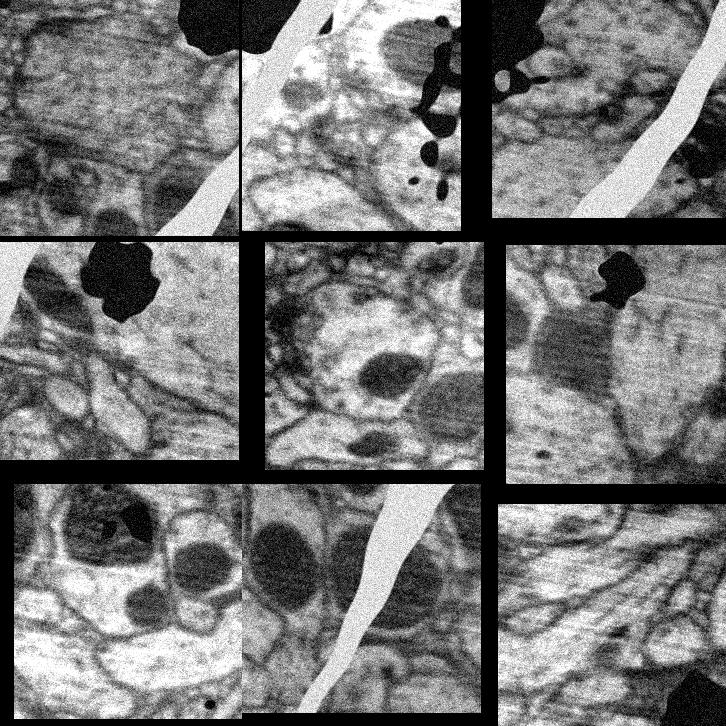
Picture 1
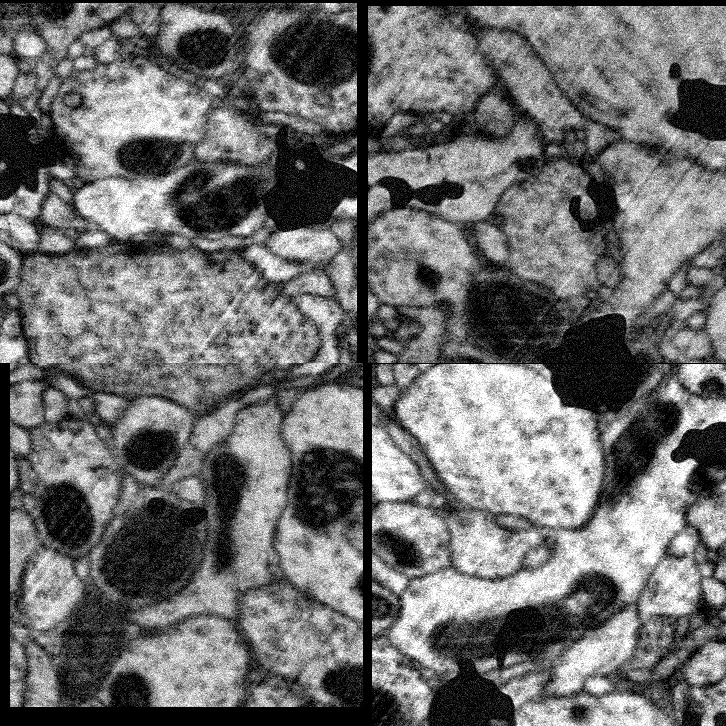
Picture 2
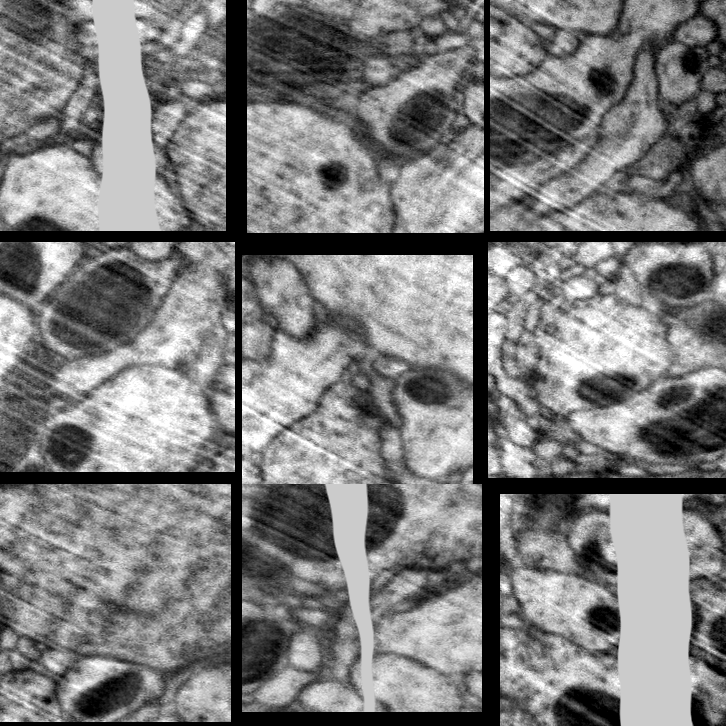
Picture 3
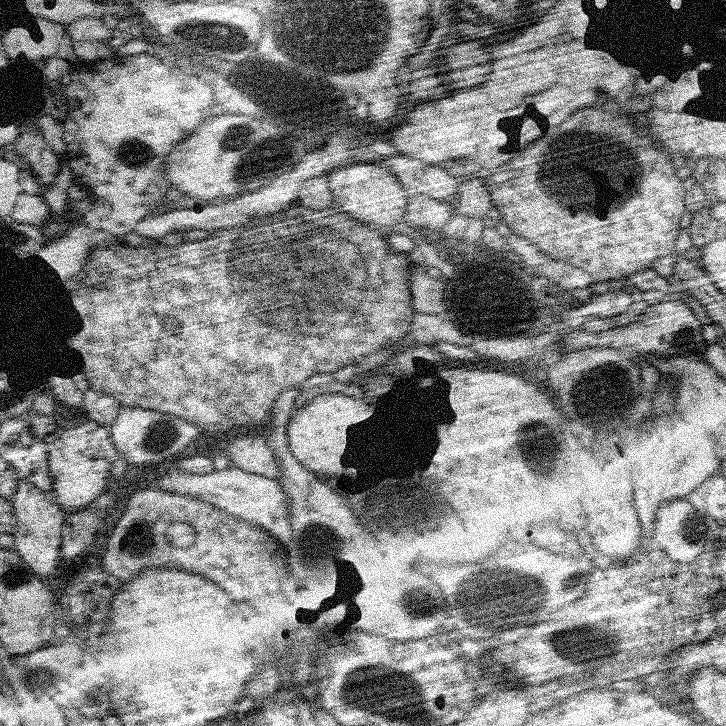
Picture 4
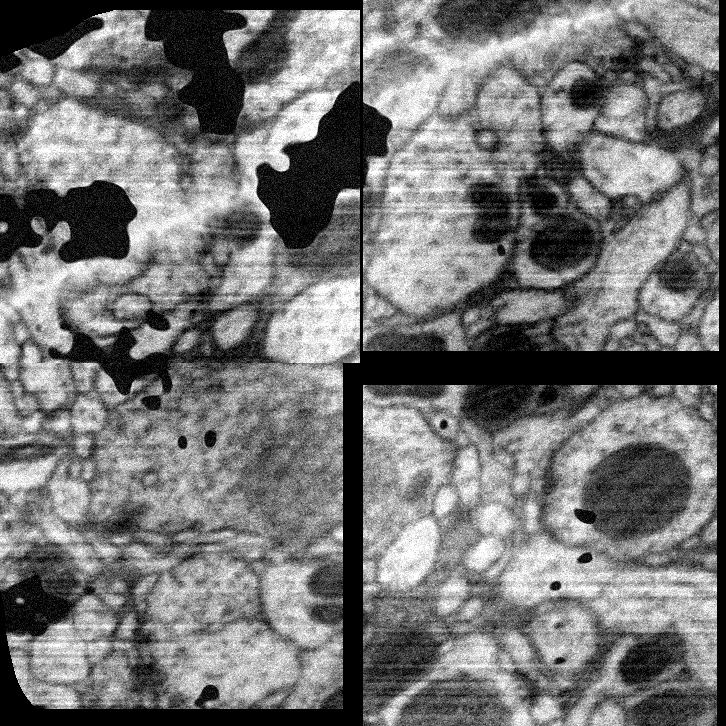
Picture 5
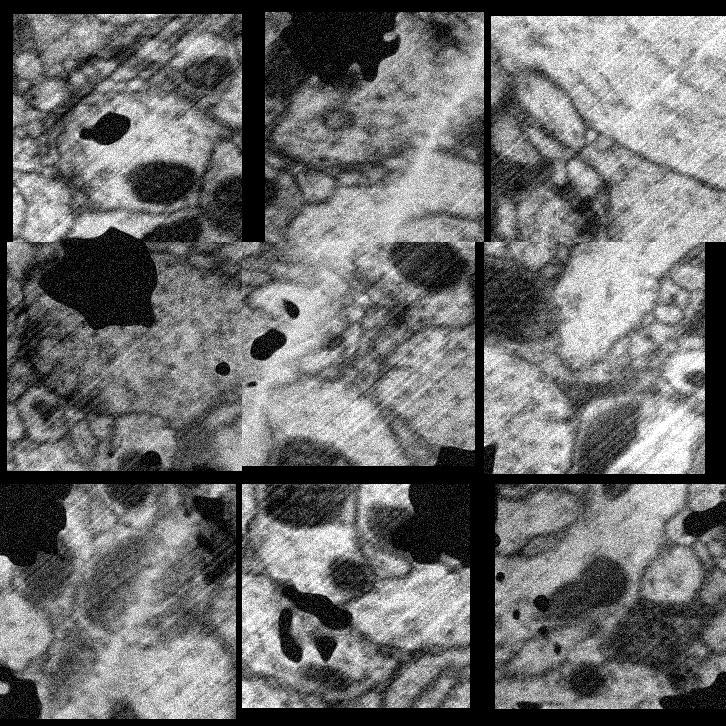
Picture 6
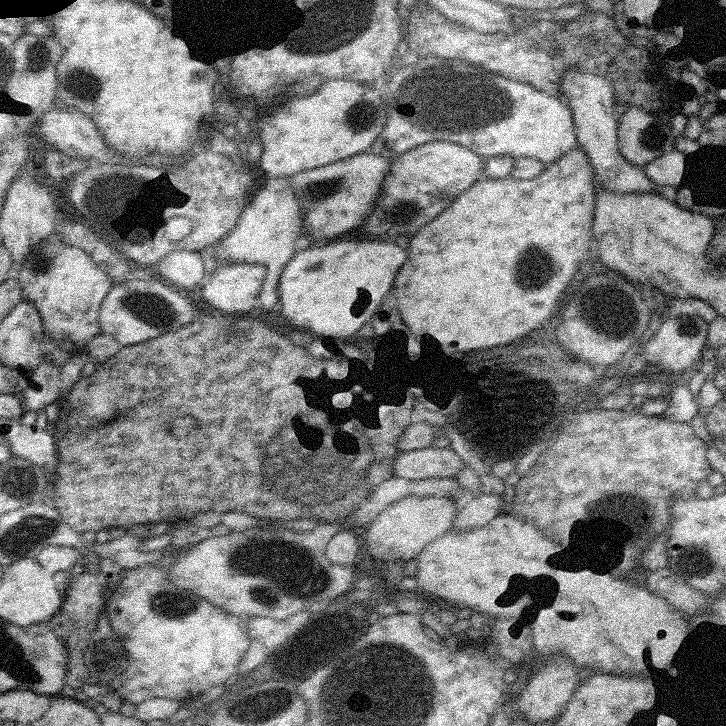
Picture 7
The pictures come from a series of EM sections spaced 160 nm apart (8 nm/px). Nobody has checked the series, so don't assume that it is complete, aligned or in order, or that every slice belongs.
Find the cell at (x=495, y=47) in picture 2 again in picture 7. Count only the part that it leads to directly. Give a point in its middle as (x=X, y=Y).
(x=546, y=697)

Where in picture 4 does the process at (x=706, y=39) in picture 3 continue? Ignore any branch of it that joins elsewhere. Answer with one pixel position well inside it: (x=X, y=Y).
(x=720, y=497)

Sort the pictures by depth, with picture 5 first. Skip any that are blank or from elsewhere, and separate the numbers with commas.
5, 4, 7, 3, 2, 6, 1

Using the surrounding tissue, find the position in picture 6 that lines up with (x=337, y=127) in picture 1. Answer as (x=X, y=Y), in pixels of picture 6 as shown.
(x=341, y=342)

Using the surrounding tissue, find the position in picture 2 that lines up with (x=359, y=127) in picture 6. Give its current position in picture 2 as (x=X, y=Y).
(x=336, y=106)

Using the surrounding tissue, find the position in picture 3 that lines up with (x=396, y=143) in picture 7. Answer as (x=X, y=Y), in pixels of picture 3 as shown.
(x=719, y=582)

